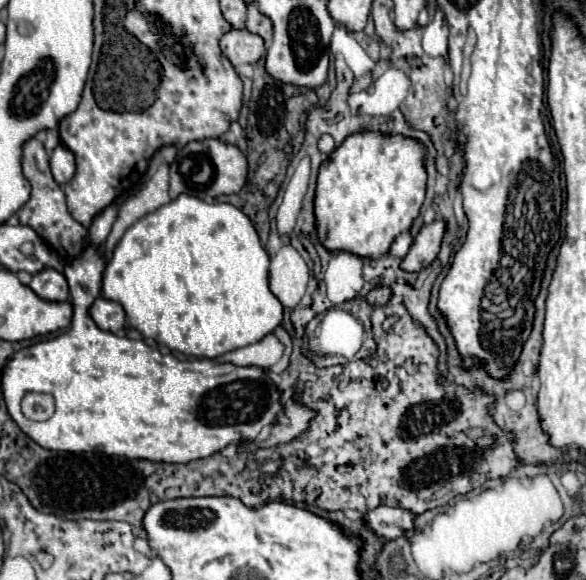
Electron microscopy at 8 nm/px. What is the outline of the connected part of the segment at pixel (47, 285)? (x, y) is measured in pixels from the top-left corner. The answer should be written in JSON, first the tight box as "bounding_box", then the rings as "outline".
{"bounding_box":[28,270,70,302],"outline":[[[42,270],[38,272],[32,282],[28,284],[42,300],[50,300],[50,302],[66,302],[70,298],[68,292],[68,284],[66,278],[56,272],[56,270]]]}

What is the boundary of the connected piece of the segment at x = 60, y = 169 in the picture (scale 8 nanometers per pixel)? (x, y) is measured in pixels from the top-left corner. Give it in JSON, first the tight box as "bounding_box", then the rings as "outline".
{"bounding_box":[50,144,76,186],"outline":[[[58,144],[58,146],[54,148],[52,156],[50,156],[50,170],[52,170],[54,180],[56,180],[60,186],[64,186],[64,184],[74,176],[74,168],[76,168],[76,164],[74,164],[74,154],[72,154],[68,148],[64,148],[62,144]]]}

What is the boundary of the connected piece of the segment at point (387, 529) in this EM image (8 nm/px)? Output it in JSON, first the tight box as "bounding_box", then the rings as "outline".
{"bounding_box":[366,506,414,540],"outline":[[[378,506],[374,512],[366,516],[368,526],[384,540],[396,540],[404,532],[414,530],[414,514],[406,508],[392,508],[392,506]]]}

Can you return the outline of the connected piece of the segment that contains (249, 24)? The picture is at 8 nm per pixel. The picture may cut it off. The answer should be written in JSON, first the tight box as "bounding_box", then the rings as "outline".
{"bounding_box":[246,2,272,44],"outline":[[[256,2],[248,4],[248,20],[246,20],[246,30],[250,30],[250,32],[254,32],[254,34],[262,36],[266,44],[272,40],[272,20],[270,20],[268,16],[264,16],[264,14],[258,10]]]}

